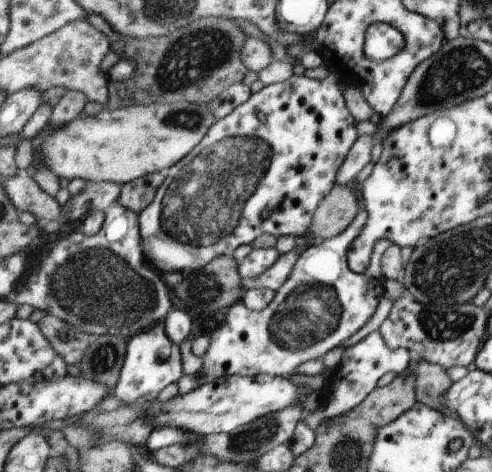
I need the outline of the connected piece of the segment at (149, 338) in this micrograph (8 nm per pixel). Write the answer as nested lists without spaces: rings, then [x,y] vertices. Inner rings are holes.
[[[164,320],[141,333],[134,334],[127,340],[126,356],[120,371],[118,384],[114,387],[113,394],[124,404],[134,404],[138,398],[146,394],[157,395],[168,384],[181,380],[182,362],[180,362],[180,350],[178,345],[164,334]]]

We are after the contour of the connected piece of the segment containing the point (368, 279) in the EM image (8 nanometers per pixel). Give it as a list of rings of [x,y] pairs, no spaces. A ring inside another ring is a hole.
[[[363,206],[350,226],[338,236],[323,241],[312,242],[309,249],[300,254],[288,280],[276,291],[272,302],[256,312],[250,310],[245,303],[238,303],[233,309],[226,311],[226,318],[219,321],[218,326],[210,332],[210,348],[204,354],[204,362],[200,372],[198,385],[212,382],[216,378],[245,376],[257,374],[290,377],[298,366],[309,360],[322,359],[323,356],[348,340],[372,318],[379,301],[385,294],[385,277],[381,271],[380,260],[385,251],[392,246],[390,240],[378,240],[373,246],[369,265],[365,271],[355,273],[348,264],[349,246],[360,236],[367,221],[368,214]]]

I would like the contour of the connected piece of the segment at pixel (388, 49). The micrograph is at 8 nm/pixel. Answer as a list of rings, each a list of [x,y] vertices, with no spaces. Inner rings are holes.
[[[376,23],[368,27],[364,43],[364,54],[370,60],[388,61],[404,49],[404,35],[386,23]]]

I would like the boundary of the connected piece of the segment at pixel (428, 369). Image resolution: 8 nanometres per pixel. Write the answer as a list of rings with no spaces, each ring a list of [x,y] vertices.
[[[422,358],[417,362],[411,362],[409,366],[410,372],[416,374],[415,394],[417,402],[429,406],[432,410],[438,410],[446,418],[456,418],[462,422],[462,418],[458,418],[458,414],[444,406],[444,396],[453,383],[447,370],[438,363],[429,363]]]

